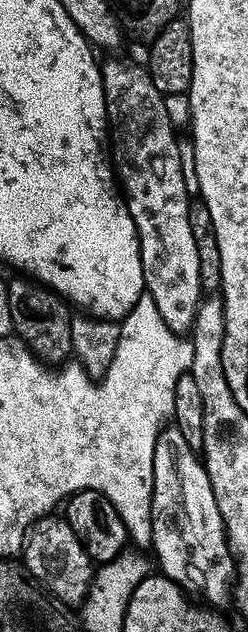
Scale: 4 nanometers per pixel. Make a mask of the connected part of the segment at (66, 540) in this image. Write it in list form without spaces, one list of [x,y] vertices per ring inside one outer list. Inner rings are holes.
[[[47,515],[34,522],[24,546],[25,557],[24,568],[35,582],[45,586],[63,606],[81,606],[96,569],[80,539],[76,539],[76,531],[72,531],[72,527],[66,522],[65,516]]]

